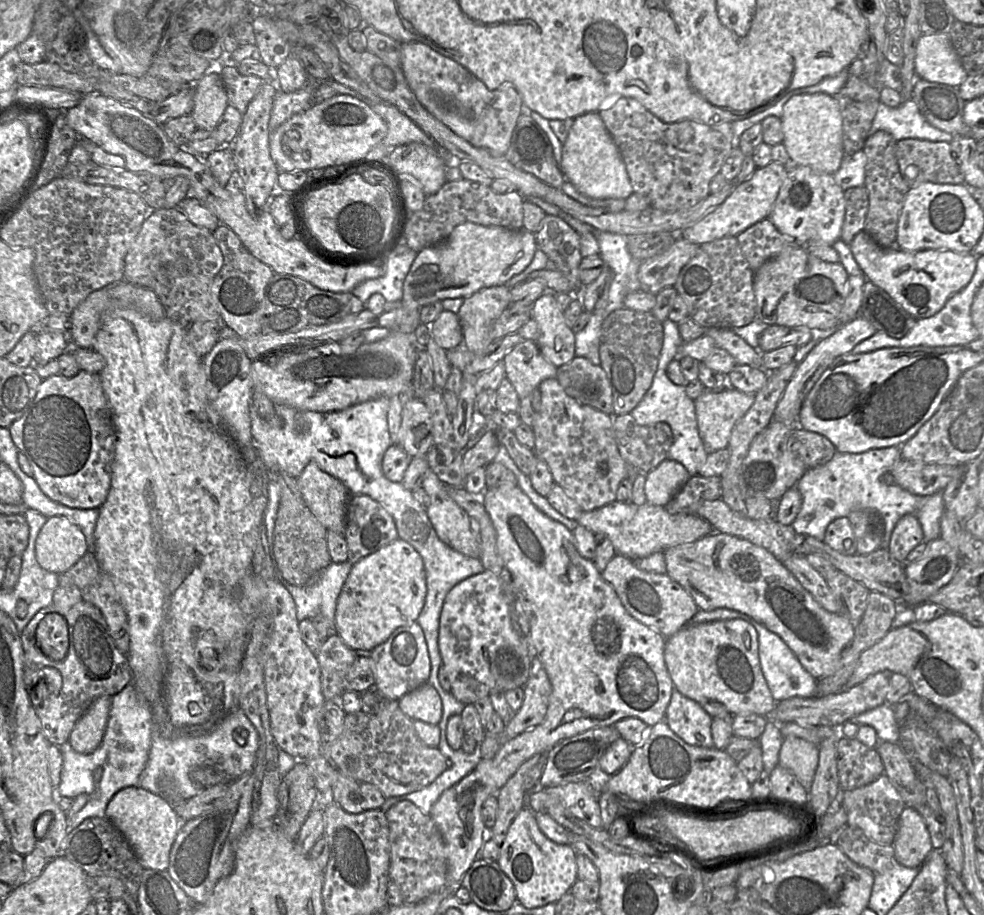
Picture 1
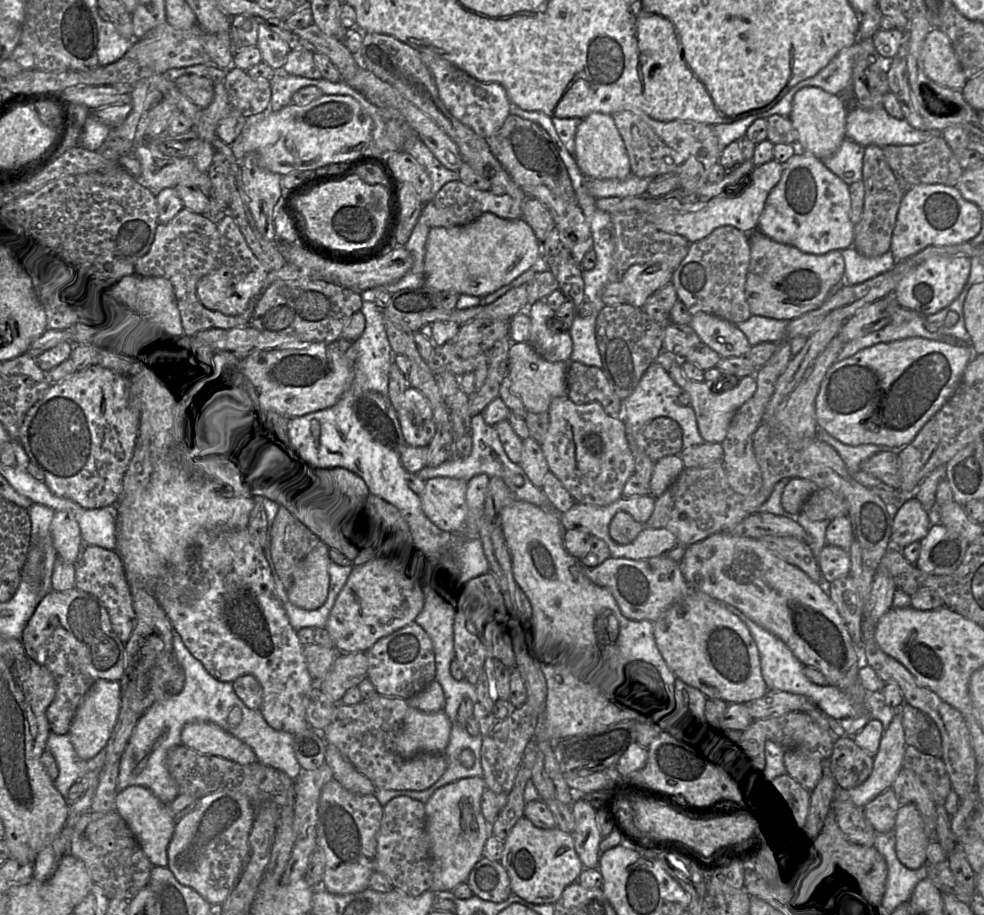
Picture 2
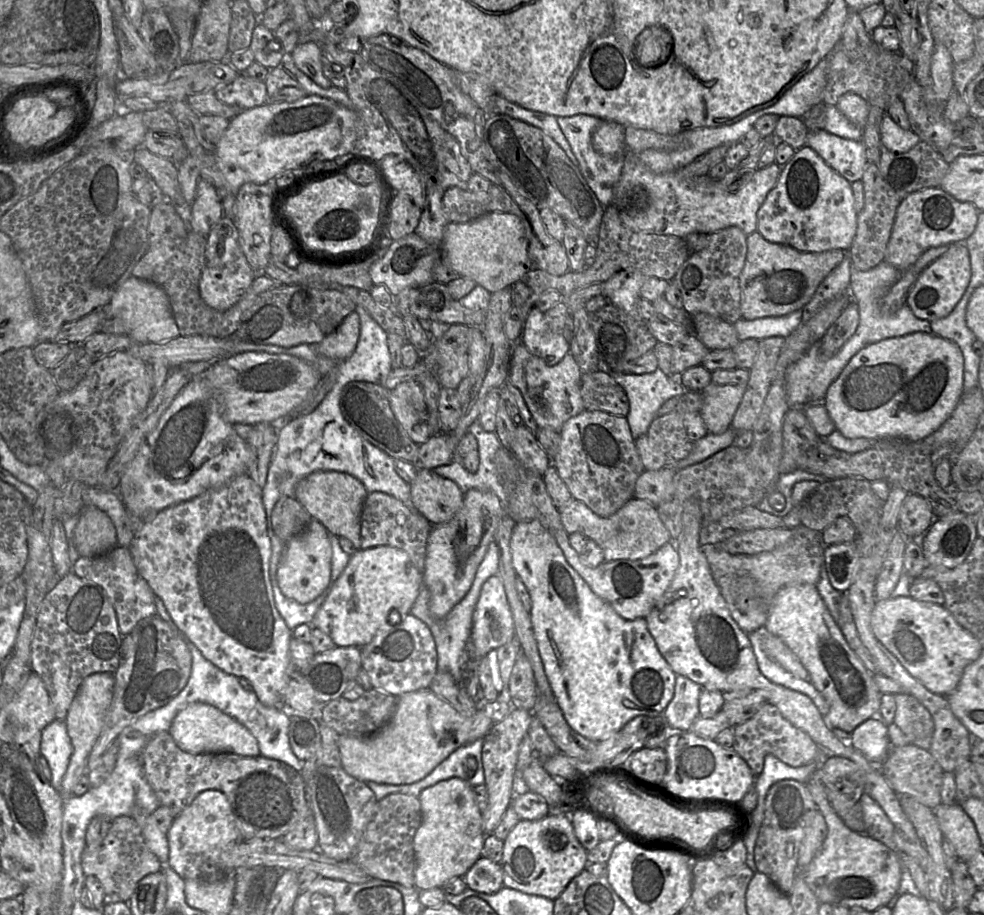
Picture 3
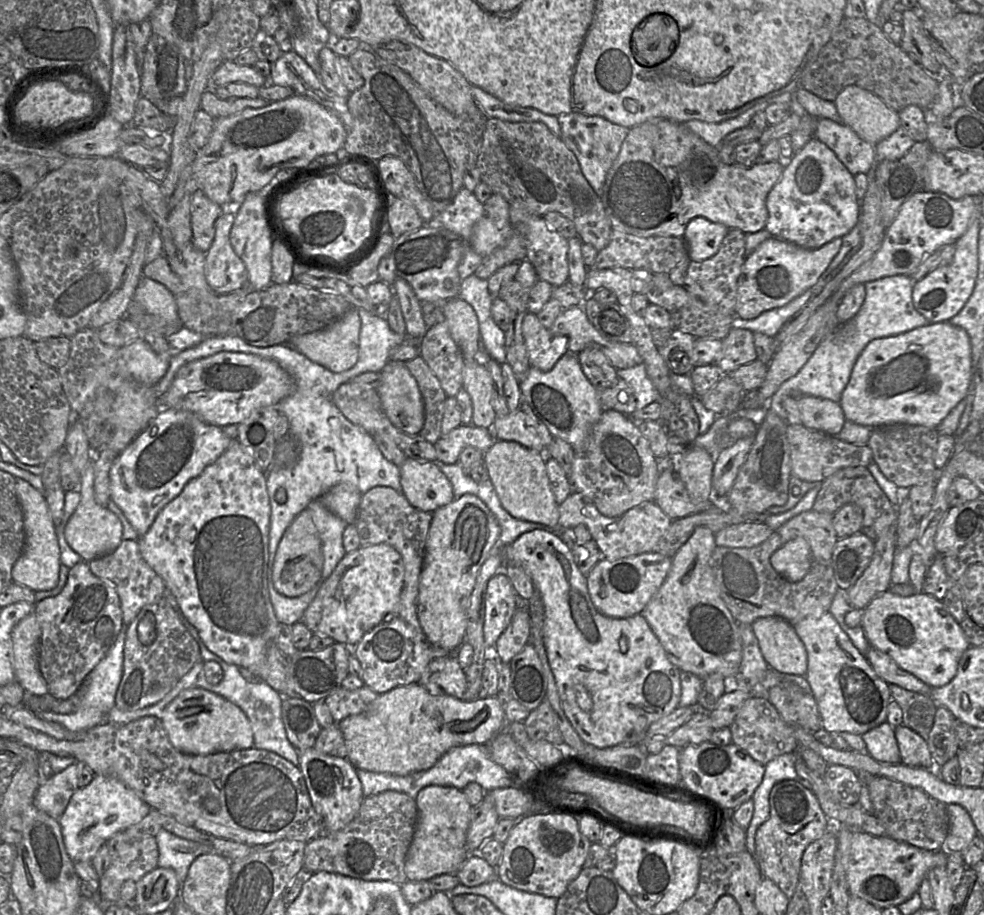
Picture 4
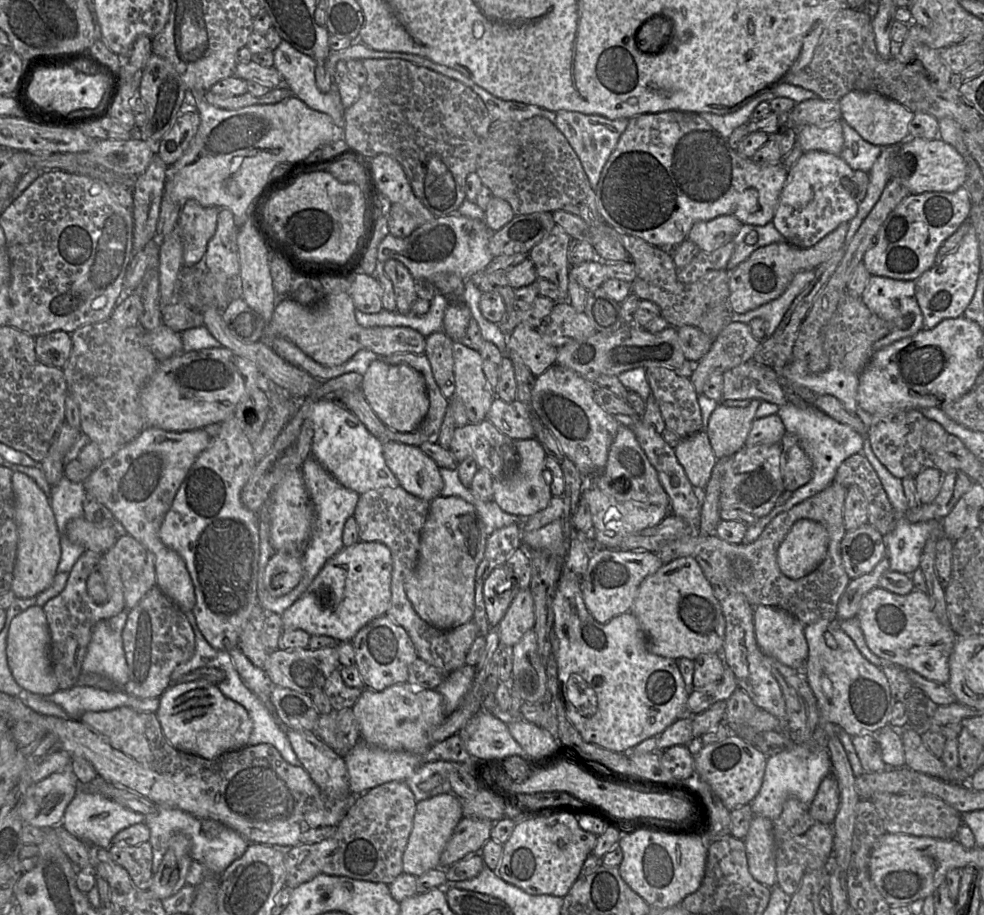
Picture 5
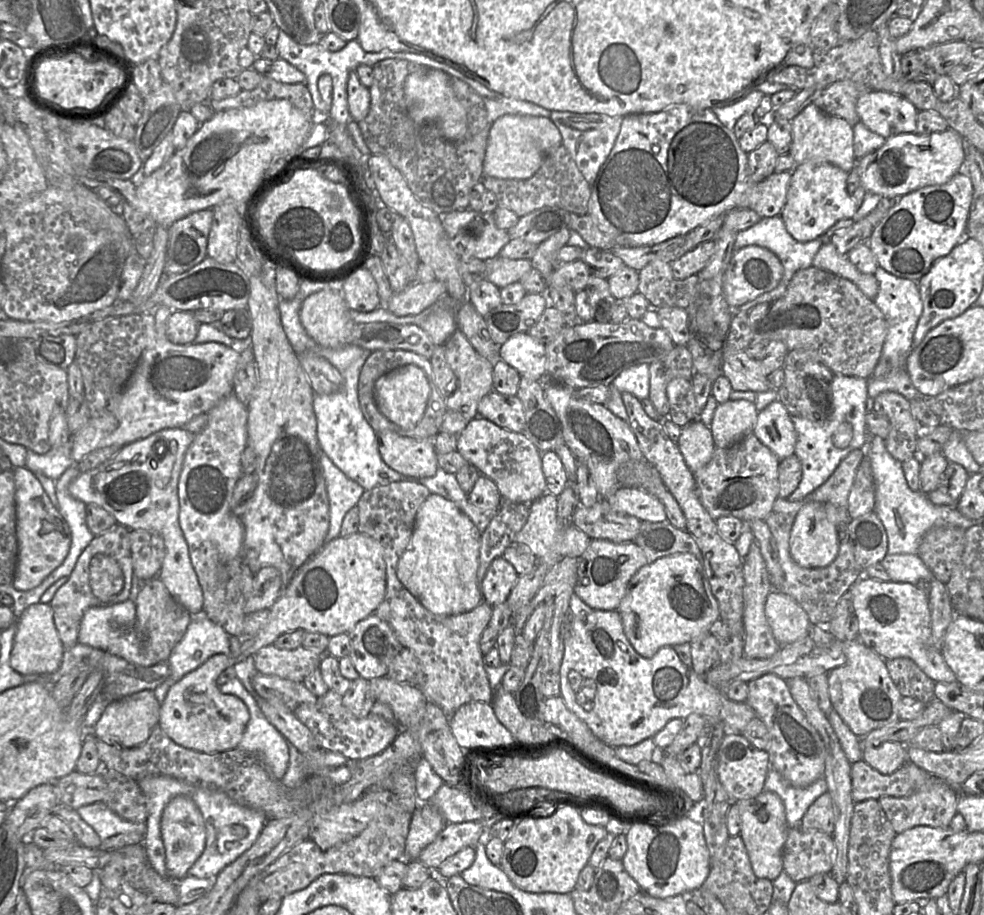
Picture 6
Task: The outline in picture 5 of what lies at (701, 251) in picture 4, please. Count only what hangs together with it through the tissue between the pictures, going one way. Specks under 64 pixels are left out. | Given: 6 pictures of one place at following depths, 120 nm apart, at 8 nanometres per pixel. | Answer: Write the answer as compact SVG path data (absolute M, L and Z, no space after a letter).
M722 215L708 221L696 222L687 239L700 251L710 252L732 241L743 224L734 216Z

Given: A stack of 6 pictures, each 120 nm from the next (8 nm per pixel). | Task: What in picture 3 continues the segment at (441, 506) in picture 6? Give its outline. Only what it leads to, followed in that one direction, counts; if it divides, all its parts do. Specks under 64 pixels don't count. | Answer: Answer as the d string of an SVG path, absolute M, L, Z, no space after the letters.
M470 489L464 494L461 509L450 521L432 526L427 542L423 585L429 590L429 610L434 617L446 617L468 593L504 514L504 507L496 494Z

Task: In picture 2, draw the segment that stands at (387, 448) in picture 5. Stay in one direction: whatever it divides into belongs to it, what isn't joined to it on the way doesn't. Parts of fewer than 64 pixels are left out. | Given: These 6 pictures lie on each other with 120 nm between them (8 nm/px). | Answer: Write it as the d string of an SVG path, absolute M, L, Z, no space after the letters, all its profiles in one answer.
M433 477L425 481L425 488L419 495L421 507L428 519L440 530L457 533L464 527L468 515L467 483L450 477Z

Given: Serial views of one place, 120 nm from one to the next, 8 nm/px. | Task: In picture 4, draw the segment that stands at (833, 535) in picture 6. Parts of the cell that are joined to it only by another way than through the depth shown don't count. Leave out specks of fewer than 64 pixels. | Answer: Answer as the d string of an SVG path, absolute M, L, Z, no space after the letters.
M803 537L792 539L772 554L770 562L788 581L800 581L811 567L812 554L809 543Z

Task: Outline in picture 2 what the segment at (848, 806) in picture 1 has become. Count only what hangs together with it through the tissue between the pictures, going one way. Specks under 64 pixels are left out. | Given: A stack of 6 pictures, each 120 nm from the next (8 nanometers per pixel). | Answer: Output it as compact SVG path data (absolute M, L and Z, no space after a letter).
M889 788L868 802L863 807L863 813L877 833L892 832L900 806L893 789Z

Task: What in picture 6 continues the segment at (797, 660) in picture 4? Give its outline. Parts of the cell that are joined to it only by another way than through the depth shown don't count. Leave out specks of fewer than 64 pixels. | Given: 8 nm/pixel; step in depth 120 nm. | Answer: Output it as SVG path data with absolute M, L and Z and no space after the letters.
M772 590L766 599L764 611L773 637L780 646L809 635L811 624L808 616L792 597Z

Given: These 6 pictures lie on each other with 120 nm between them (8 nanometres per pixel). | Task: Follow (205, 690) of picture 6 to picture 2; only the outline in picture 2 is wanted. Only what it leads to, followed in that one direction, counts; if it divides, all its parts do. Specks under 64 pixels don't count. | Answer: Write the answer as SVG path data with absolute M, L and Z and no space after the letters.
M191 722L181 732L182 745L199 753L219 756L242 765L256 761L249 745L211 722Z

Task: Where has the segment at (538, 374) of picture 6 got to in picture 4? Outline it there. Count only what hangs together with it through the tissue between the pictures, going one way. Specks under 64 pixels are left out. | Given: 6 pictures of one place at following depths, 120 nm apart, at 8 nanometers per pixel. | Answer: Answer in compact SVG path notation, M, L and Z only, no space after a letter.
M527 313L522 322L522 333L531 366L551 370L568 351L567 338L545 328L537 314Z

